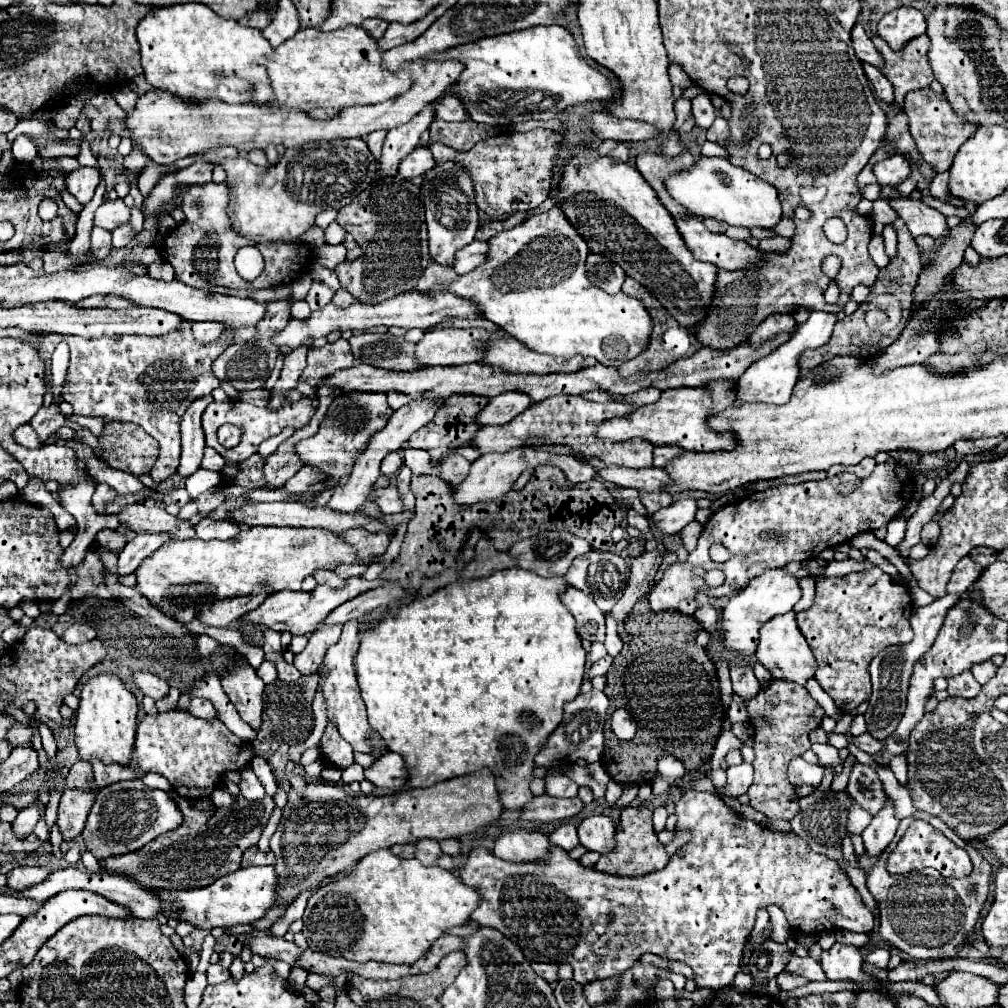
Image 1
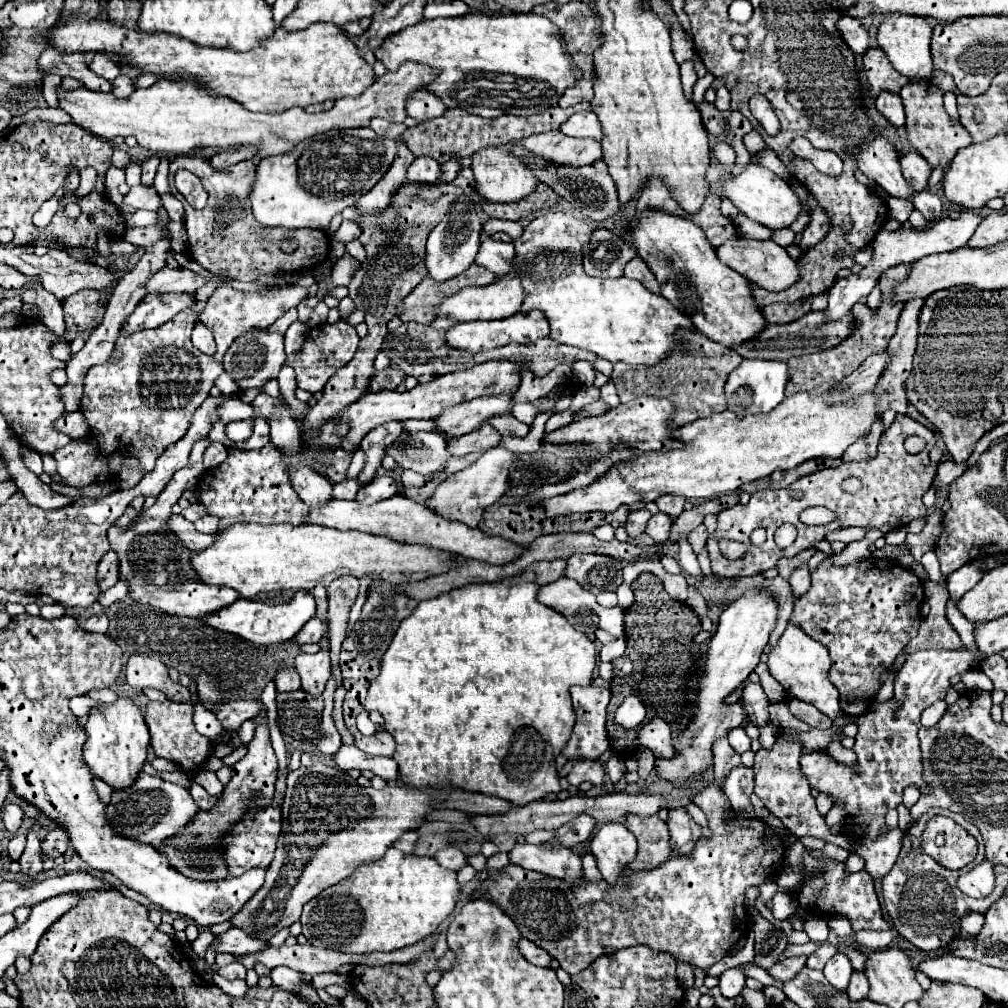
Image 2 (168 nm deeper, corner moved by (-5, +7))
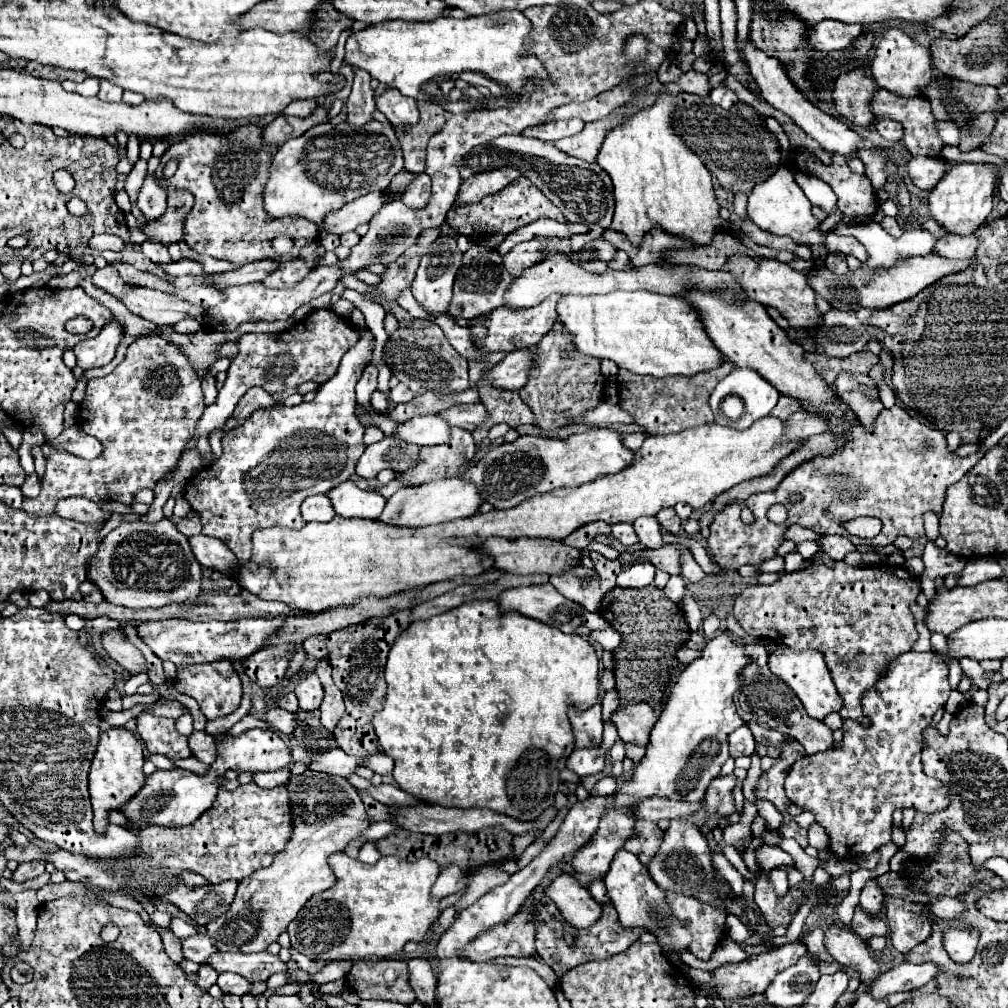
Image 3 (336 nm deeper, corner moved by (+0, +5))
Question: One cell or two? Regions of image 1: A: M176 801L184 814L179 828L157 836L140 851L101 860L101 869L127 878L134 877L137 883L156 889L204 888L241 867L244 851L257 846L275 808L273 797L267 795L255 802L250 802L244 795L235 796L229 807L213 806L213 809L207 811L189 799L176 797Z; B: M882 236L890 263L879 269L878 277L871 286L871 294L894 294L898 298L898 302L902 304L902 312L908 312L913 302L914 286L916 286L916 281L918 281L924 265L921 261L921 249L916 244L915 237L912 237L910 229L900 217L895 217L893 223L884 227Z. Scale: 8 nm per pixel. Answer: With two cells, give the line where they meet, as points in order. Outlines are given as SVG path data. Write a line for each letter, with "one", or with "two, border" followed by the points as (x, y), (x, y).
A: one
B: two, border (893, 223), (892, 225), (896, 232), (896, 251), (890, 259)

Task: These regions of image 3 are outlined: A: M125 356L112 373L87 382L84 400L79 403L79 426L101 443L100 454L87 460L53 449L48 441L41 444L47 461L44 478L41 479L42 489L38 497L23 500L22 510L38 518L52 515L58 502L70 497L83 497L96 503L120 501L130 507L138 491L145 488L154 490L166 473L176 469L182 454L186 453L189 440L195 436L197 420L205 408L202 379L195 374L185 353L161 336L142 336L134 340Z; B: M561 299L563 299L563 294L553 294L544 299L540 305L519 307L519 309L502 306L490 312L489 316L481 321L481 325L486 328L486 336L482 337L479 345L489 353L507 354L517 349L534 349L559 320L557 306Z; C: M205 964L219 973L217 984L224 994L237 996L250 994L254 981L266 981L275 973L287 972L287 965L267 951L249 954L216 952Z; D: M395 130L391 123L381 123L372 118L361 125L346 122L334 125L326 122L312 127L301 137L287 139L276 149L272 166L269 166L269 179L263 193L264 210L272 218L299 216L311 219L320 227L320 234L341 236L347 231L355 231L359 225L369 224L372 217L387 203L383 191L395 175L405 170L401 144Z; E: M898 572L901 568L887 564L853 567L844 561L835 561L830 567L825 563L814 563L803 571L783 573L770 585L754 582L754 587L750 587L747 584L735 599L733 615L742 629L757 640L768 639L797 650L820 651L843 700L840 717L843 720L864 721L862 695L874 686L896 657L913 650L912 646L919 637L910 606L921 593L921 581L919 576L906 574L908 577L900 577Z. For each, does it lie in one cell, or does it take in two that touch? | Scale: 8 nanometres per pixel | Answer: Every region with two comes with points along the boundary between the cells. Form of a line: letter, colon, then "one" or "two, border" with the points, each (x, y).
A: one
B: one
C: two, border (219, 974), (221, 972), (235, 972), (244, 976), (251, 983)
D: two, border (382, 192), (380, 190), (369, 192), (336, 210), (329, 211), (323, 217), (320, 227)
E: one

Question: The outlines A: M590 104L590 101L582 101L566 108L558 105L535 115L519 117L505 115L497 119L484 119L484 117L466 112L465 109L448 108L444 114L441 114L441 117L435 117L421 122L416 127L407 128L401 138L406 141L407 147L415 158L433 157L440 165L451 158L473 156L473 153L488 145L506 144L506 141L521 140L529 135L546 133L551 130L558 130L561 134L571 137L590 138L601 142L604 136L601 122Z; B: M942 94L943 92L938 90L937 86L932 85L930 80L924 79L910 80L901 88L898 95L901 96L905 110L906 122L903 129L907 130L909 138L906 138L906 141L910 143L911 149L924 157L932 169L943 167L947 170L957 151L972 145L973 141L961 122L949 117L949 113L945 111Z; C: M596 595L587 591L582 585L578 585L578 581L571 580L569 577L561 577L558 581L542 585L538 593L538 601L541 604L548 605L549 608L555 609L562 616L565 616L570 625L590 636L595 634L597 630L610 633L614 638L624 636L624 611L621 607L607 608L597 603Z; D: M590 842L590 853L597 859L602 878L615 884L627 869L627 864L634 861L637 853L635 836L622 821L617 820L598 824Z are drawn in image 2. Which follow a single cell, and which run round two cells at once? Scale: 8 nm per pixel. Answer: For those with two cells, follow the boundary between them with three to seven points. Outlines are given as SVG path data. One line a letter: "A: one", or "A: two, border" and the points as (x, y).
A: two, border (592, 111), (579, 109), (573, 112), (558, 127), (558, 130)
B: one
C: one
D: one

